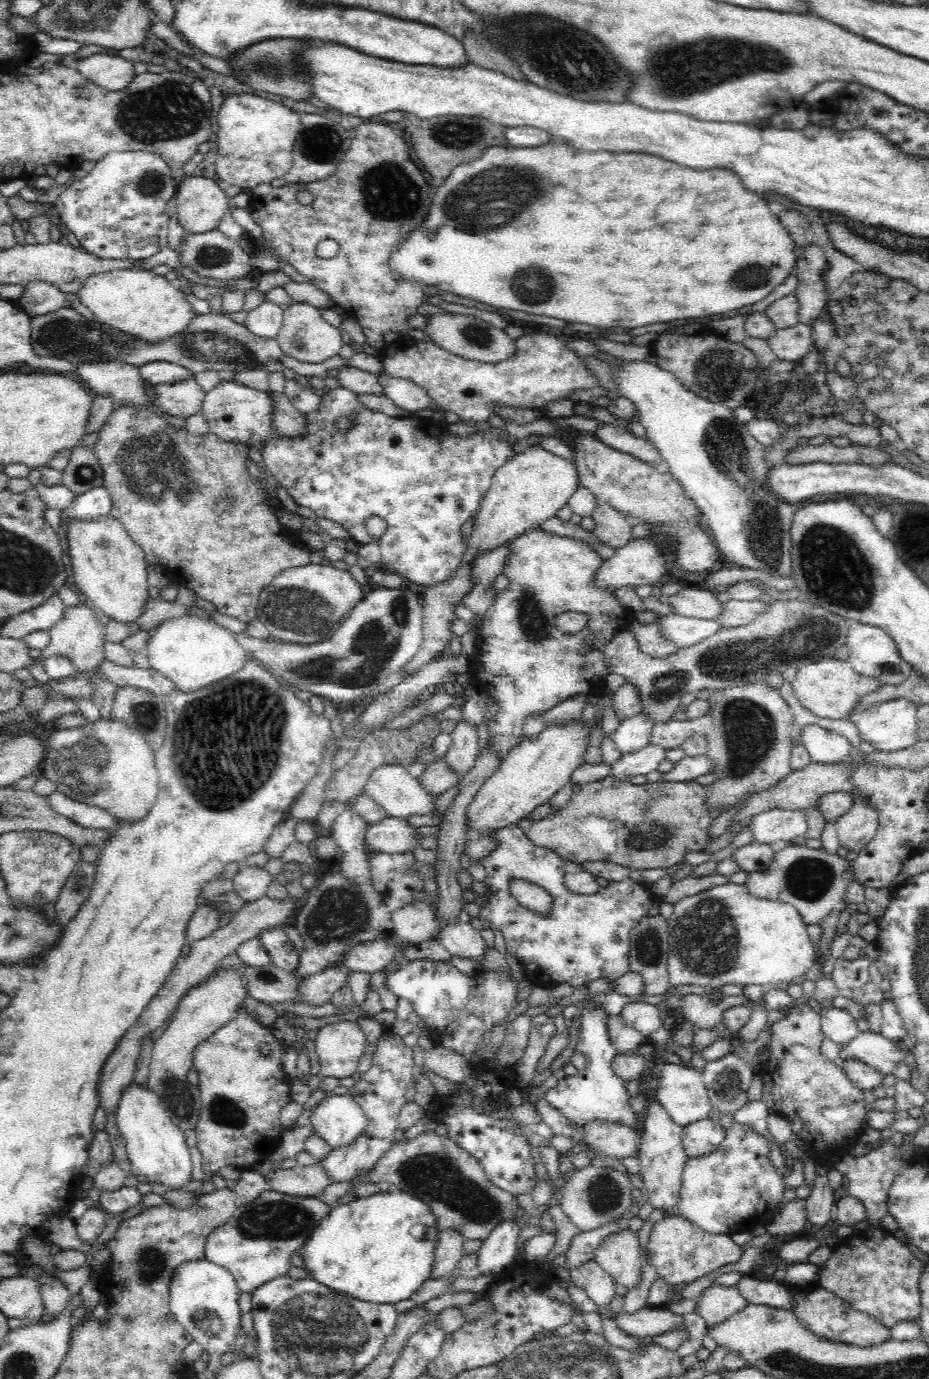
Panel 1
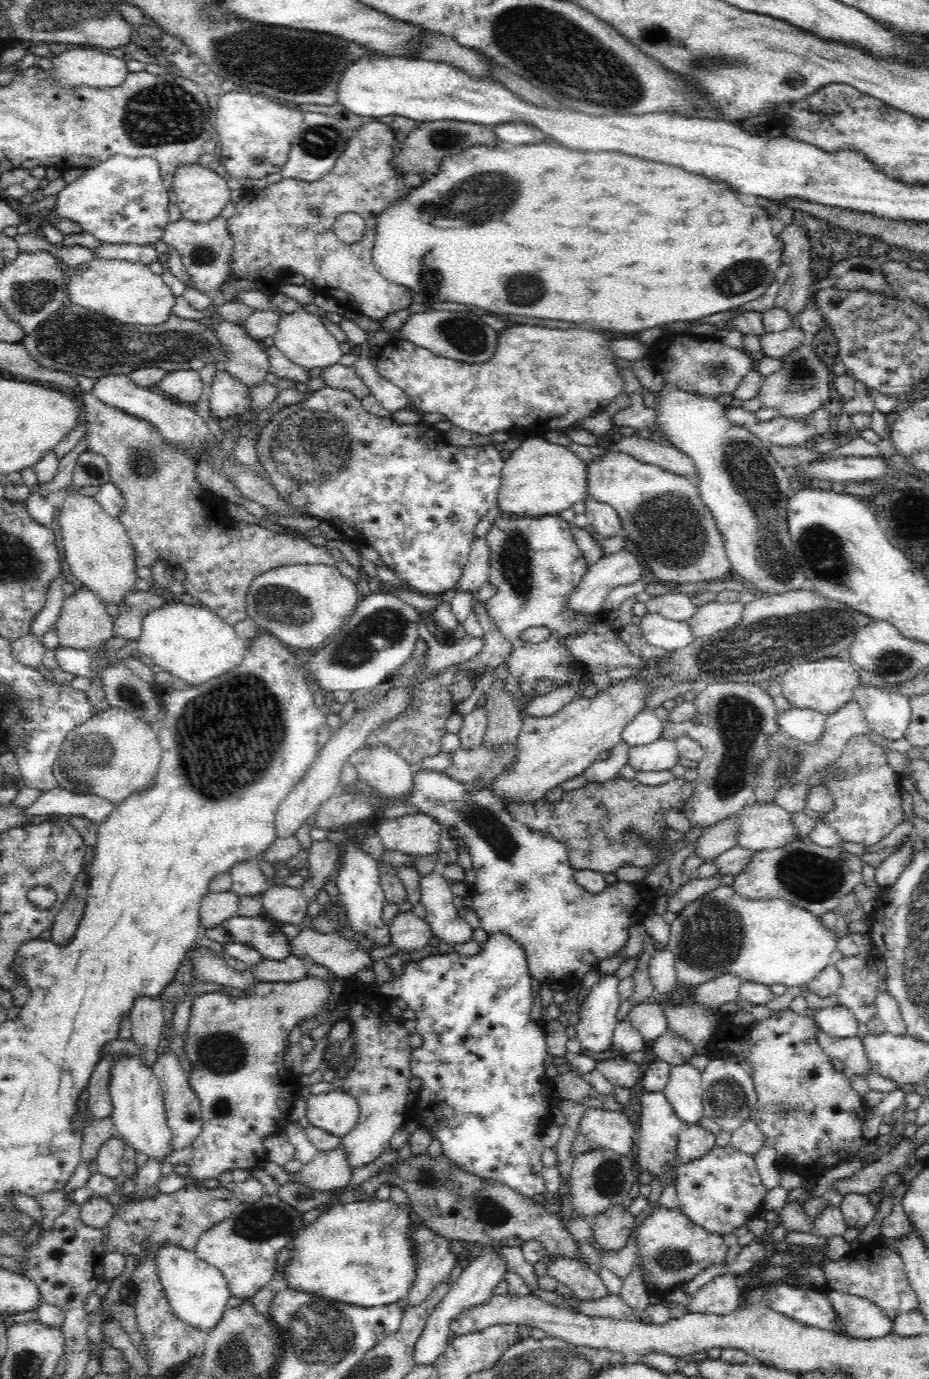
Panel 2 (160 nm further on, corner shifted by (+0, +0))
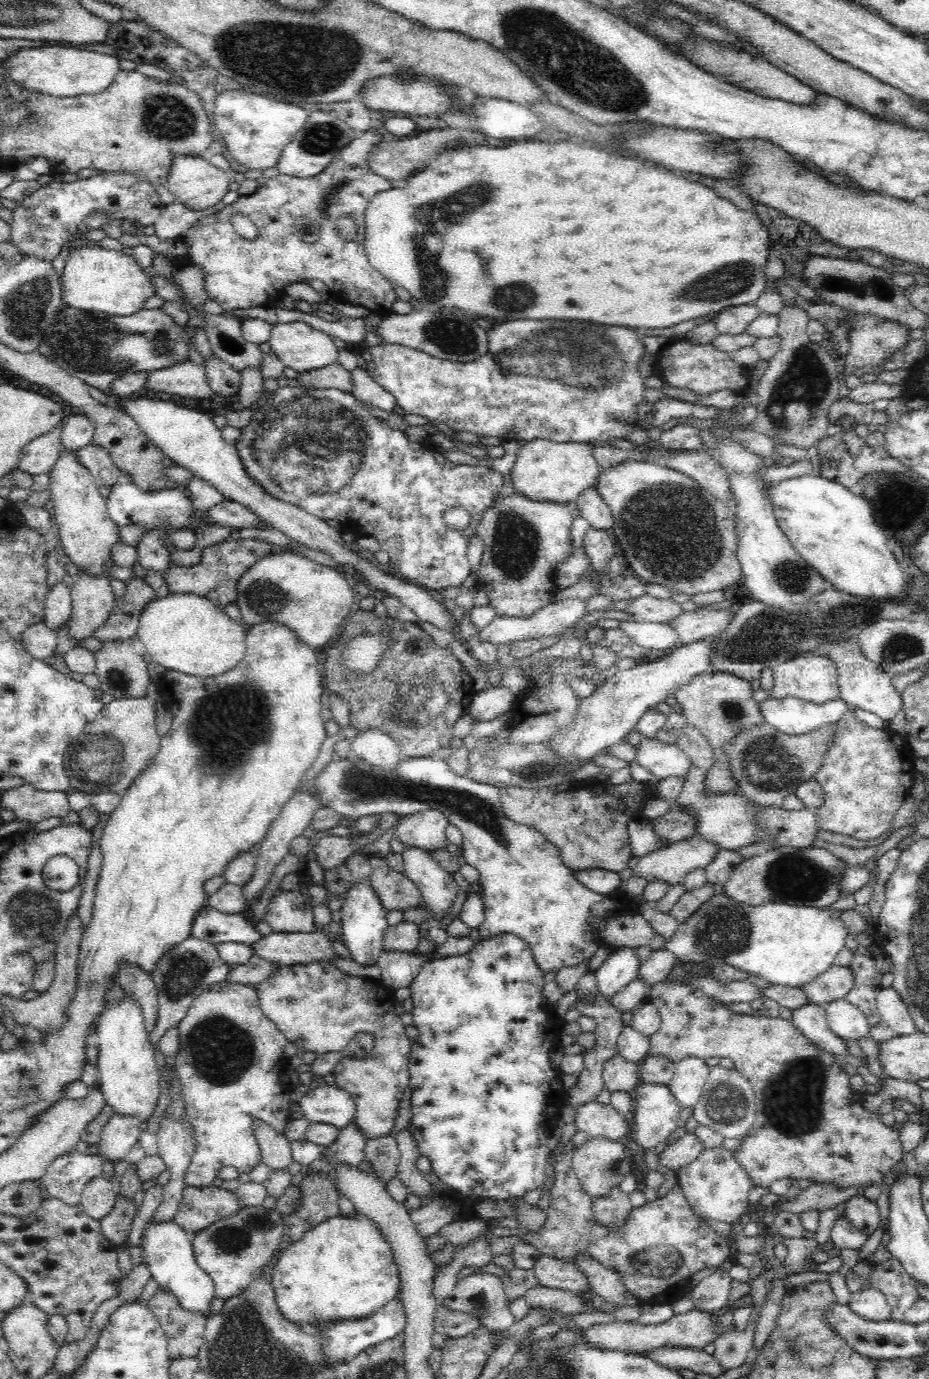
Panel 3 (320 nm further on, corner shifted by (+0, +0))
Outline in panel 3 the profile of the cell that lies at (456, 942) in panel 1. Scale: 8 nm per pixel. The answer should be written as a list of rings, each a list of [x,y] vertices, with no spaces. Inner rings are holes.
[[[406,845],[401,856],[405,876],[422,891],[430,916],[434,914],[437,918],[436,924],[446,916],[452,906],[459,892],[458,886],[451,874],[440,867],[432,852]]]

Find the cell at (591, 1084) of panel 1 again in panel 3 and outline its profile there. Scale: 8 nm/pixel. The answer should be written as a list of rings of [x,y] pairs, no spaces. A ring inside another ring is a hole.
[[[620,946],[611,953],[608,959],[595,971],[596,989],[602,993],[607,1002],[612,994],[620,992],[629,982],[639,979],[641,962],[636,948]]]

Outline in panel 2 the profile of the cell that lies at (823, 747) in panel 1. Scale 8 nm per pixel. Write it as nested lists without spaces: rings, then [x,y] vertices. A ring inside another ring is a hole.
[[[791,706],[776,711],[778,728],[799,742],[814,742],[822,733],[825,720],[830,714],[822,714],[811,708]]]

